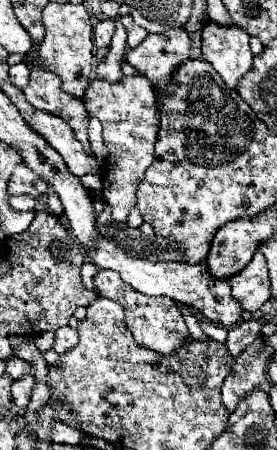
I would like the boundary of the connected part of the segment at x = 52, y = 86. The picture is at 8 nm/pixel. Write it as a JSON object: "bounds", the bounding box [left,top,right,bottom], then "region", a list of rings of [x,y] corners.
{"bounds":[23,68,91,154],"region":[[[33,68],[29,86],[23,92],[29,98],[29,104],[35,106],[37,110],[45,110],[55,116],[61,116],[73,128],[73,132],[75,132],[77,140],[83,144],[85,152],[91,154],[91,146],[87,140],[89,114],[81,100],[61,92],[61,80],[55,74]]]}

